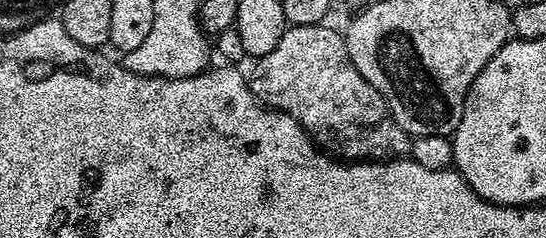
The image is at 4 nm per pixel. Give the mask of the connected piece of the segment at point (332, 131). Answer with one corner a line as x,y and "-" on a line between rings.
321,24
286,27
283,38
279,38
279,46
275,46
271,54
258,59
256,91
262,97
269,96
270,105
276,106
280,111
289,112
314,141
322,145
329,144
328,151
346,161
380,162
386,158
404,157
411,143
409,133
401,129
394,116
389,115
389,103
383,98
383,94
379,94
379,90
375,90
375,86
371,86
371,82
367,82
367,78
363,78
359,70
355,70
344,35
333,28
325,27

